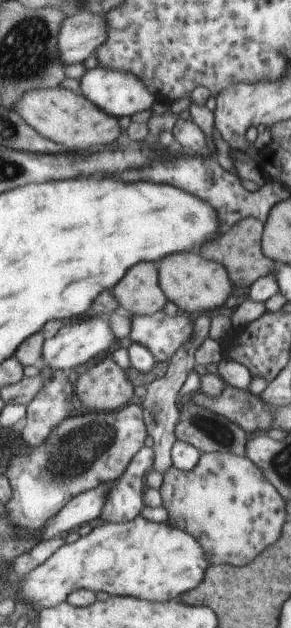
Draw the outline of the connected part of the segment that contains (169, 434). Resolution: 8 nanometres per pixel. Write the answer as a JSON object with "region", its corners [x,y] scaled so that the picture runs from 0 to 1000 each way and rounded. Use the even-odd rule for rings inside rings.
{"region":[[[694,500],[667,503],[667,525],[660,525],[656,538],[646,538],[646,543],[601,559],[601,564],[588,568],[567,597],[502,613],[505,626],[481,639],[481,646],[491,651],[491,674],[505,683],[505,691],[515,693],[515,699],[522,699],[522,750],[536,748],[543,753],[564,755],[567,750],[584,747],[584,742],[595,740],[588,732],[588,715],[612,702],[601,683],[619,670],[622,659],[622,656],[612,654],[619,645],[605,642],[605,632],[612,632],[612,626],[619,626],[619,619],[625,619],[625,613],[632,613],[646,594],[667,589],[674,581],[667,562],[674,562],[680,553],[708,543],[725,510],[729,508],[708,503],[694,503]]]}

